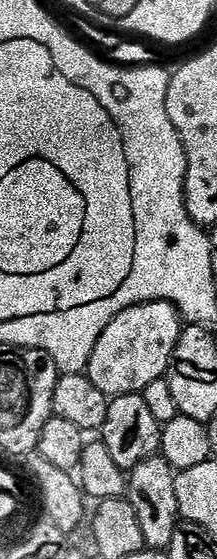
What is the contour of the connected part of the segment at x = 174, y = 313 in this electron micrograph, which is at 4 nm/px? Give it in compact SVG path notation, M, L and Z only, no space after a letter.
M154 300L127 308L117 314L117 318L105 326L101 338L97 338L85 375L108 398L141 394L149 382L166 377L184 327L179 309L167 300Z

